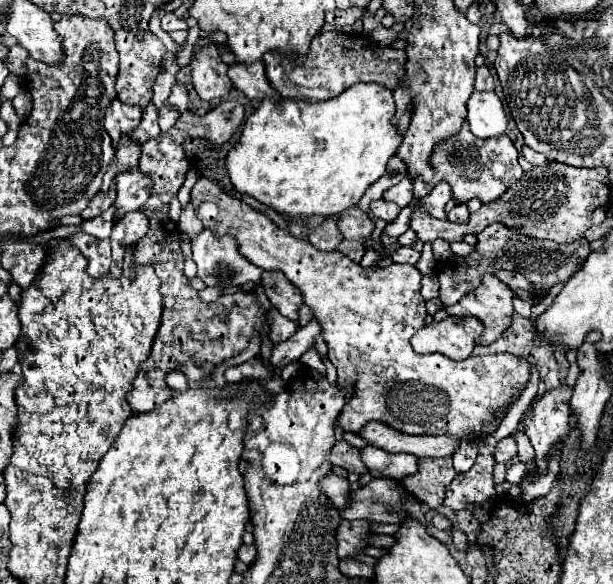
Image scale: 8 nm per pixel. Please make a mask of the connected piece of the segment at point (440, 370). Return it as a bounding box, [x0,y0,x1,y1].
[191,177,531,439]

